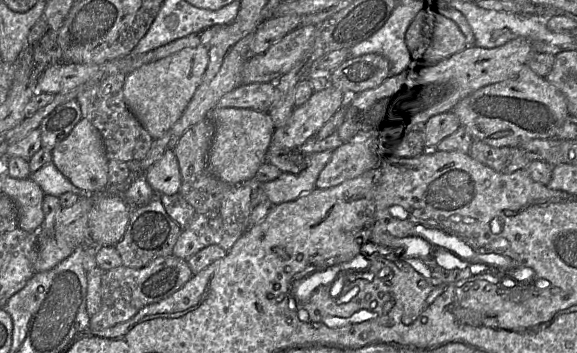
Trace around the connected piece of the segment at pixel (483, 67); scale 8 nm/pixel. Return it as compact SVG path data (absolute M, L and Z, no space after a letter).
M515 38L504 45L483 48L467 46L455 55L426 67L401 75L392 75L379 86L351 94L344 106L345 118L339 129L324 139L314 136L299 150L312 154L333 151L344 142L390 133L410 134L440 113L451 111L455 105L478 89L516 76L534 53L525 38Z

